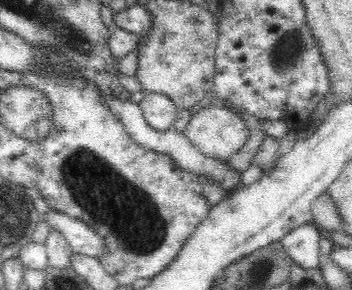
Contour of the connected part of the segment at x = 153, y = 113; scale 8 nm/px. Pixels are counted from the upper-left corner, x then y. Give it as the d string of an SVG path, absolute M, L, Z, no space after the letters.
M145 94L139 105L150 128L164 132L173 126L178 110L166 95Z

